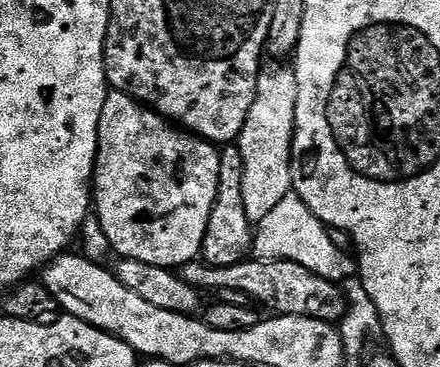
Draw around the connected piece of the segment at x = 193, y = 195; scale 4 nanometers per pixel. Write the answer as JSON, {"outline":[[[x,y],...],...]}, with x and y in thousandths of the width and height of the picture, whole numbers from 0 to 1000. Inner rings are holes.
{"outline":[[[259,243],[241,253],[234,305],[225,316],[207,540],[216,553],[216,589],[234,610],[234,632],[243,632],[259,695],[386,730],[441,711],[457,689],[495,512],[498,409],[486,390],[405,349],[295,256]]]}

